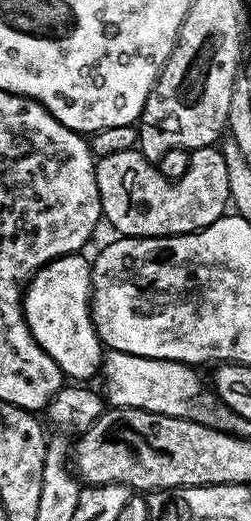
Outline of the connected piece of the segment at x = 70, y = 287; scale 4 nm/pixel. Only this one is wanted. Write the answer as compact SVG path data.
M75 254L72 256L61 256L52 262L48 262L39 272L31 278L22 294L22 313L26 319L26 325L36 338L36 342L47 352L60 366L63 377L72 379L74 382L86 382L89 376L97 377L102 367L104 345L98 339L98 331L90 317L90 269L92 267L85 255Z

